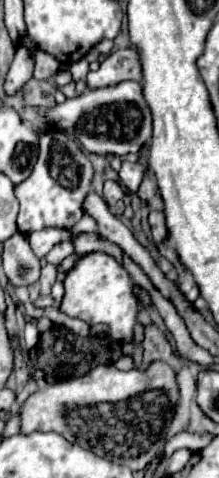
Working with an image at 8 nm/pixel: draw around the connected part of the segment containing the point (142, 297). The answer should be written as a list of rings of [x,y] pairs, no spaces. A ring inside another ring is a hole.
[[[134,283],[134,285],[132,285],[132,293],[134,293],[134,297],[136,297],[136,301],[138,301],[138,305],[140,305],[140,307],[150,307],[150,305],[152,305],[150,291],[146,291],[146,289],[144,289],[144,287],[140,287],[138,283]]]

